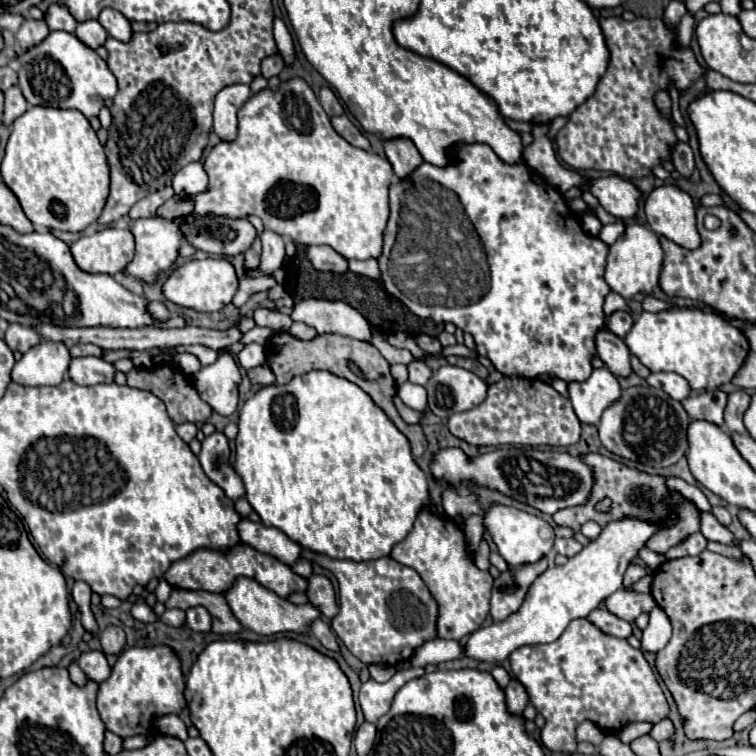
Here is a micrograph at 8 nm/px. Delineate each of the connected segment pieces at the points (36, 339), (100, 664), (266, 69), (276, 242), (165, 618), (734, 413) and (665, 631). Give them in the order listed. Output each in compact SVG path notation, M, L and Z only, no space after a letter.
M11 324L7 328L7 334L5 334L5 342L11 350L19 350L19 352L27 352L29 348L37 346L39 342L43 342L41 334L35 332L33 328L25 328L21 324Z
M89 650L89 652L81 654L81 658L79 658L79 668L85 672L87 680L97 682L97 684L105 682L105 680L109 678L109 674L111 674L111 668L109 668L103 652L91 652L91 650Z
M277 54L277 56L271 56L269 60L263 60L261 62L261 76L263 78L273 78L273 76L279 76L281 70L283 70L283 58Z
M265 228L259 238L261 238L261 244L263 244L261 268L257 268L257 272L247 272L249 276L263 276L263 274L273 272L273 270L281 268L283 258L285 258L285 242L279 234Z
M179 608L165 610L165 614L161 614L161 622L175 626L175 628L181 628L181 626L185 626L185 612L179 610Z
M743 390L729 394L729 402L727 402L727 408L725 408L725 426L731 432L747 434L747 428L743 424L743 414L747 412L749 404L751 404L751 396L745 394Z
M653 608L649 612L649 624L643 630L643 638L641 638L641 650L643 652L659 652L671 636L671 622L665 616L665 612L661 612L661 608Z

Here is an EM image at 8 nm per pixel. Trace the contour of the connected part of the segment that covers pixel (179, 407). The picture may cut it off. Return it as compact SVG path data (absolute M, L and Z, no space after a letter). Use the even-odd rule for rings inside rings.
M173 362L169 364L159 364L159 366L153 366L149 370L145 368L133 368L129 374L127 374L127 384L131 388L139 388L139 390L149 390L151 394L155 394L157 398L161 398L167 406L167 412L171 416L171 420L175 424L181 424L181 422L195 422L195 424L201 424L205 422L209 416L211 416L211 406L207 402L203 402L193 386L193 382L177 372L177 368L173 368Z

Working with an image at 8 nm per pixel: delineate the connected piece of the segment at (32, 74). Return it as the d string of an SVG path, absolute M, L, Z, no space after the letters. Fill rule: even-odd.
M51 32L37 48L19 54L19 88L25 100L33 106L51 106L63 110L79 110L85 116L99 116L101 108L111 108L117 94L117 80L107 68L105 60L95 50L87 48L67 32Z

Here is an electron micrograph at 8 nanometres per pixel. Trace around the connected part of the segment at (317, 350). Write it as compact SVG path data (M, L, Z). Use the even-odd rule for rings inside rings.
M281 332L281 334L273 334L271 340L269 340L269 344L265 344L265 356L267 356L269 368L271 368L273 374L277 376L277 384L289 384L295 376L307 374L307 372L311 372L311 370L327 370L327 372L331 372L331 374L337 374L337 376L341 376L341 378L357 384L357 386L359 386L363 392L367 392L367 394L371 396L371 400L391 418L391 422L407 436L407 440L411 442L411 452L413 452L413 456L421 456L421 454L425 452L427 440L425 440L425 436L423 436L421 426L419 426L419 424L407 426L407 424L399 418L399 414L397 414L397 410L395 410L395 406L393 406L393 402L391 402L391 398L393 398L393 394L395 394L395 386L377 386L375 382L371 382L369 378L365 378L365 374L361 372L361 368L353 362L353 346L351 346L351 340L349 340L349 338L335 336L335 334L327 334L327 336L319 336L319 338L311 340L311 342L303 342L303 340L297 340L295 336L291 336L291 334L287 334L287 332Z

